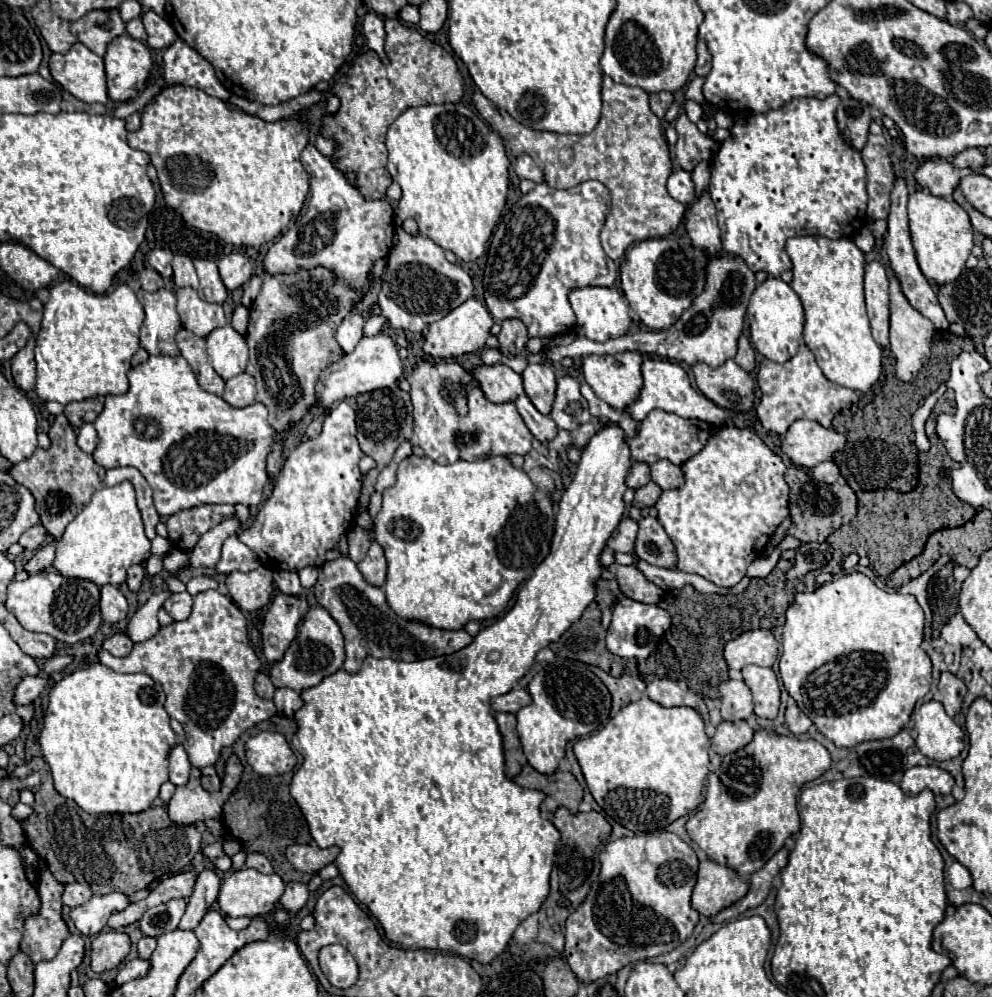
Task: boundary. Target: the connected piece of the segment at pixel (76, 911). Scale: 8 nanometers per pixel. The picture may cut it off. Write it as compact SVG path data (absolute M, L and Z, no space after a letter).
M112 892L112 894L104 894L104 896L92 896L90 902L72 908L70 918L72 918L72 922L80 934L96 936L106 926L110 914L124 910L128 904L130 904L128 896L124 896L120 892Z

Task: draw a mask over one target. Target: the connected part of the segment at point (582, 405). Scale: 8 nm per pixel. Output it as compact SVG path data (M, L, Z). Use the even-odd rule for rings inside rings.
M564 376L558 380L550 418L556 422L558 428L568 432L576 432L584 422L592 418L588 412L588 402L580 394L580 382L576 378Z

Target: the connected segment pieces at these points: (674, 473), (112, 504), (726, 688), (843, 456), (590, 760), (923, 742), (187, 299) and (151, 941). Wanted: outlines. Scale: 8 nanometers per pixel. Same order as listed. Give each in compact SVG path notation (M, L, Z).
M656 460L650 466L650 470L652 470L652 482L656 482L662 490L680 488L684 484L684 474L680 466L670 464L668 460Z
M126 480L112 488L94 492L84 510L66 526L66 532L56 544L54 570L66 578L90 580L98 586L122 584L126 570L132 564L144 562L150 556L150 540L144 534L140 510L136 506L134 486Z
M726 680L718 686L722 694L720 714L724 720L746 720L752 716L752 694L744 680Z
M938 330L932 340L932 356L912 382L900 382L894 374L894 360L886 358L884 360L886 382L880 394L872 400L872 404L868 404L864 410L858 410L854 416L834 418L832 428L842 430L848 438L846 448L834 454L834 462L838 464L840 474L846 478L848 486L854 492L880 488L910 492L918 484L918 448L914 444L912 414L942 382L950 378L952 358L956 358L960 352L974 350L975 345L970 338L960 338L948 330Z
M648 696L620 708L614 718L610 718L599 730L574 742L574 754L596 804L612 820L632 830L634 834L660 830L676 818L696 810L704 790L704 780L710 772L708 748L710 740L704 732L704 720L694 708L666 708L650 700Z
M936 700L922 704L914 730L918 750L930 760L950 760L964 750L962 728L944 712L942 704Z
M178 288L178 314L182 320L182 326L198 336L208 336L214 328L220 328L226 324L224 310L220 304L210 304L206 300L200 300L198 292L192 288Z
M144 936L144 938L138 942L138 956L140 956L142 960L148 960L150 954L154 952L154 948L156 948L156 938Z

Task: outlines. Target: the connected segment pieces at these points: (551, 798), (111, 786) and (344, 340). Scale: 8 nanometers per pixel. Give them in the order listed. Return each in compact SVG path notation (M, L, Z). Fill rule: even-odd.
M526 764L514 778L514 782L524 788L534 788L546 794L546 800L540 804L544 816L552 814L558 806L566 806L574 814L578 812L578 804L582 800L582 786L570 772L556 770L554 774L546 776L536 772L530 764Z
M100 662L80 666L74 672L66 674L64 678L60 678L58 682L54 682L52 688L50 688L48 708L44 712L44 726L40 730L38 742L42 746L44 760L50 764L50 772L52 772L56 790L66 798L72 798L82 810L86 810L90 814L114 814L114 812L126 814L126 812L142 812L142 810L150 808L154 798L158 798L160 784L168 780L168 754L176 746L176 734L170 728L170 718L168 718L168 714L164 710L164 698L166 696L162 692L162 686L156 684L148 674L118 674L118 672L114 672L112 668L106 668Z
M374 304L368 314L352 312L346 320L342 320L342 324L340 324L338 332L336 332L336 340L338 340L338 344L342 346L342 350L344 350L346 354L352 352L352 350L356 348L356 344L360 342L360 338L362 338L362 334L364 334L364 332L362 332L364 322L366 322L368 318L372 318L372 316L378 316L378 314L380 314L380 306Z

